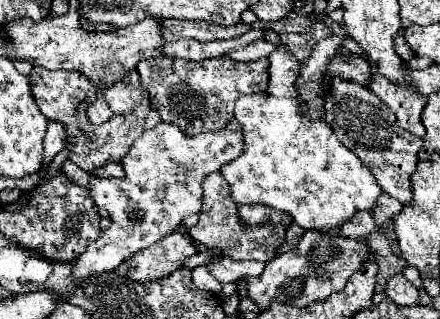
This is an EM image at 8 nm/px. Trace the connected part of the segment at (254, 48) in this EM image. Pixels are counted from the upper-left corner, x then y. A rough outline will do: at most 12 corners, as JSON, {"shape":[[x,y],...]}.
{"shape":[[264,39],[228,53],[238,61],[268,57],[276,47]]}

